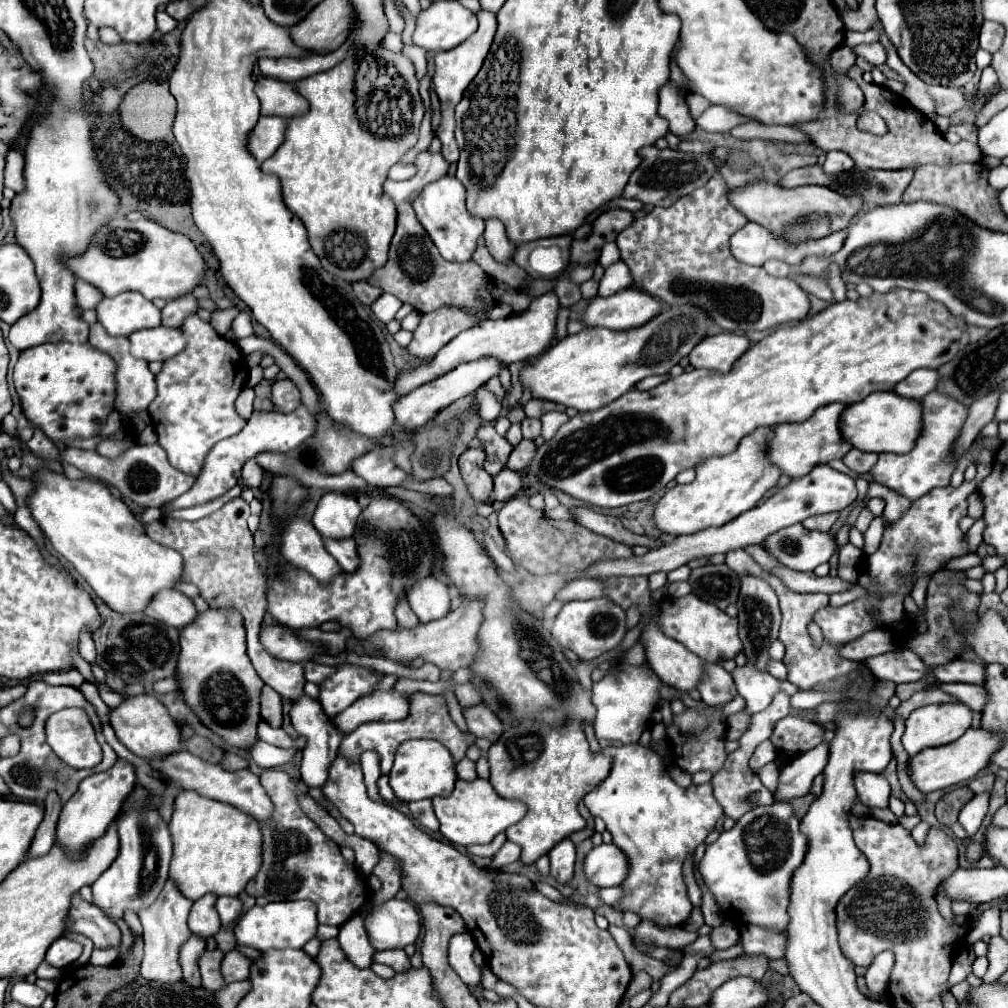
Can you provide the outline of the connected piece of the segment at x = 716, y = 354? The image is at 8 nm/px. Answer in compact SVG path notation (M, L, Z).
M719 333L713 337L705 337L689 355L689 363L695 369L711 369L711 371L729 371L731 365L751 347L745 335L737 333Z

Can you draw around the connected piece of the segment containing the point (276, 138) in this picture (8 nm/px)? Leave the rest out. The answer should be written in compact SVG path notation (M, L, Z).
M259 117L257 125L247 137L247 147L259 163L269 159L277 151L277 147L283 143L285 125L287 121L281 117Z

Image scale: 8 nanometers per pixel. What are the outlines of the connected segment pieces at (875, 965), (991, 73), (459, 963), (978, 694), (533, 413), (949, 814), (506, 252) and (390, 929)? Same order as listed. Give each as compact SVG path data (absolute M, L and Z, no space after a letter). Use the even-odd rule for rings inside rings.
M885 951L881 955L875 957L875 961L871 963L871 967L865 973L865 981L867 981L867 989L873 995L881 995L887 989L887 979L889 979L889 971L893 967L893 953Z
M991 65L982 70L979 86L978 86L978 96L988 93L991 88L993 88L998 81L995 70Z
M469 931L455 933L449 939L449 965L461 977L461 981L465 985L469 985L471 989L481 985L481 969L475 967L475 963L471 959L471 953L475 951L475 947L477 945Z
M945 683L939 685L941 691L953 695L955 699L963 701L965 705L969 705L973 711L983 711L985 703L989 703L989 693L985 687L981 685L969 685L969 683Z
M529 399L523 405L523 411L527 417L541 417L547 411L565 411L565 407L561 407L559 403L553 401L543 401L543 399Z
M961 787L961 789L955 789L955 791L947 793L947 795L943 797L943 801L937 801L935 813L937 813L939 823L941 823L941 825L951 825L951 823L955 823L959 811L961 811L961 807L963 807L971 797L973 797L971 789Z
M487 219L485 221L485 233L483 233L485 241L487 241L487 249L489 253L499 261L499 263L505 263L513 257L513 243L507 239L507 233L505 233L505 227L499 219Z
M389 899L371 907L365 931L377 951L413 945L421 933L421 915L411 901Z

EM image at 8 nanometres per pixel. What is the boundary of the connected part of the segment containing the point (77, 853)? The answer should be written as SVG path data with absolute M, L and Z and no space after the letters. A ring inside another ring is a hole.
M117 759L117 763L109 771L83 779L79 783L79 789L73 795L73 799L69 799L69 803L65 803L59 813L55 845L59 845L69 859L81 859L87 853L87 849L107 833L109 825L119 815L121 799L125 799L125 795L129 795L129 789L133 789L135 783L137 783L135 769L131 763L127 763L123 759Z

